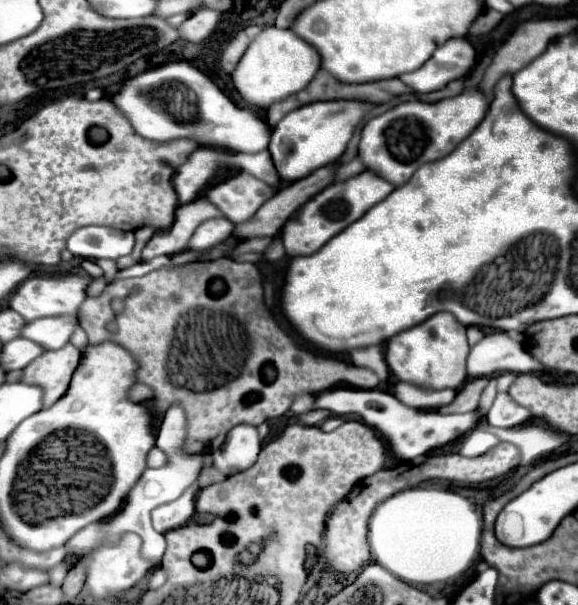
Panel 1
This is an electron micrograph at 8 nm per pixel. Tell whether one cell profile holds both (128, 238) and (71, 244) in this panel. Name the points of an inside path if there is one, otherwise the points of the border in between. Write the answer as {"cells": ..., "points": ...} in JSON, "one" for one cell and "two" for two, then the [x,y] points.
{"cells":"one","points":[[103,251]]}

